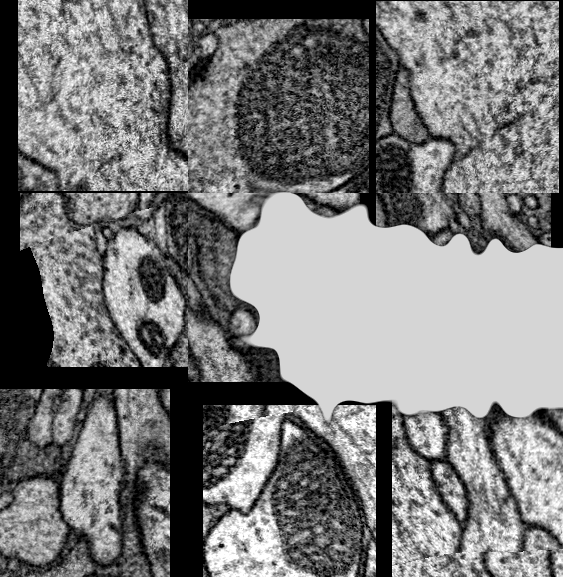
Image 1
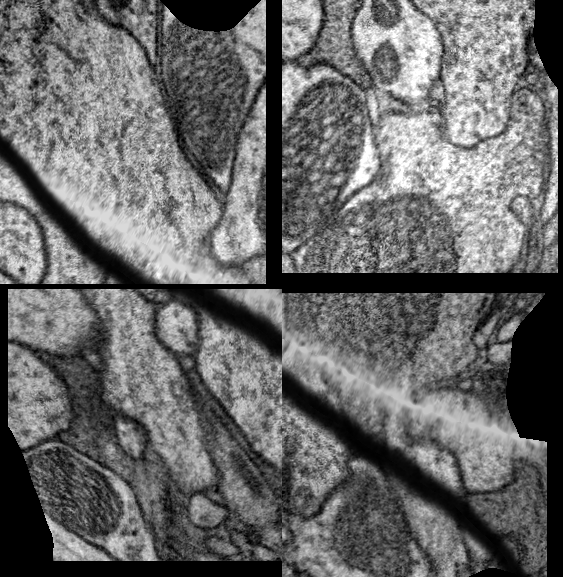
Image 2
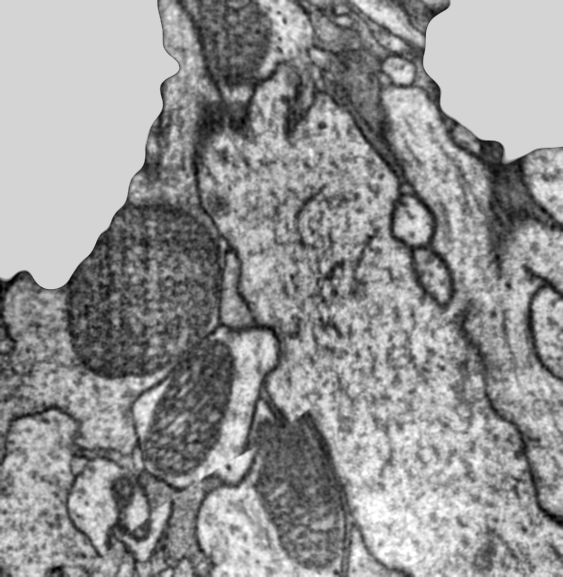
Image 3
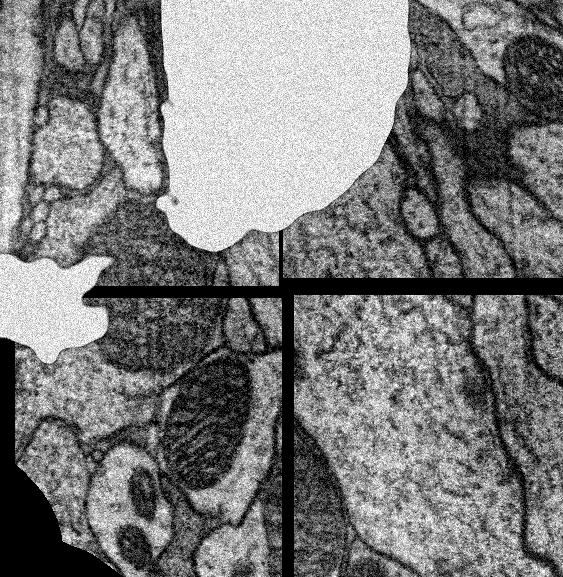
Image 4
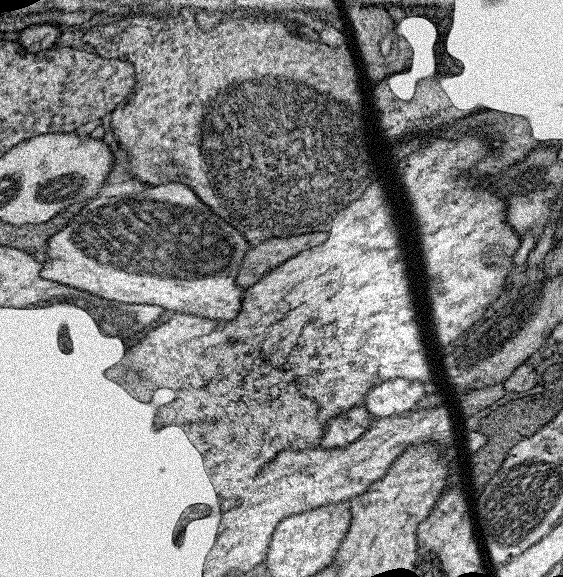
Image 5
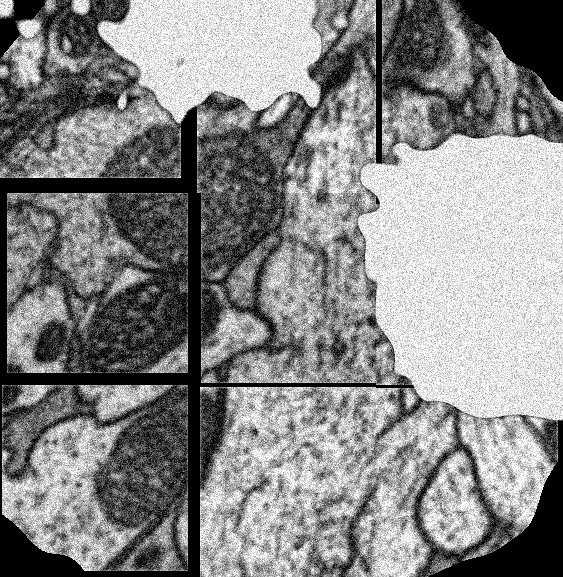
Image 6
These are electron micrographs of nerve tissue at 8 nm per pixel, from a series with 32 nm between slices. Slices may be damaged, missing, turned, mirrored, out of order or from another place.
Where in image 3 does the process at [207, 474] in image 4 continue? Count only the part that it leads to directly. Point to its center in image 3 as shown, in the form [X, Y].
[196, 422]

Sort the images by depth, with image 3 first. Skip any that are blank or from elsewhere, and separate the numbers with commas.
3, 2, 6, 1, 5, 4

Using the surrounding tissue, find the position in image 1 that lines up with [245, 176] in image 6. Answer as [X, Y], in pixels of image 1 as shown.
[337, 56]

